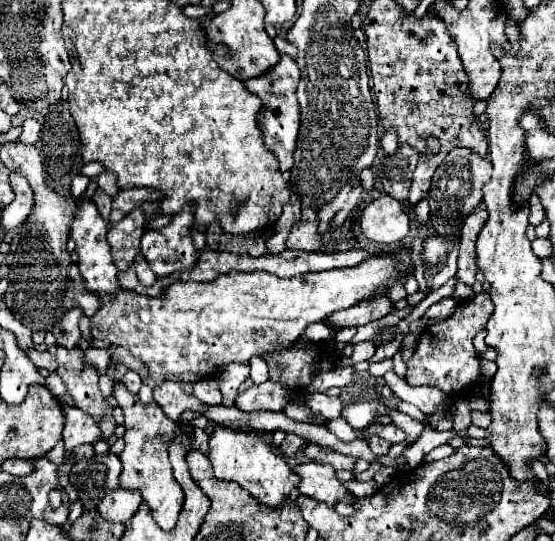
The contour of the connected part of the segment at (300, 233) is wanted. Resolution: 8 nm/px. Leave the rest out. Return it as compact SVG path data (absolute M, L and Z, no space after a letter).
M305 208L301 222L295 224L291 230L291 236L287 240L287 248L313 252L319 248L319 244L321 244L321 238L317 236L317 210Z

